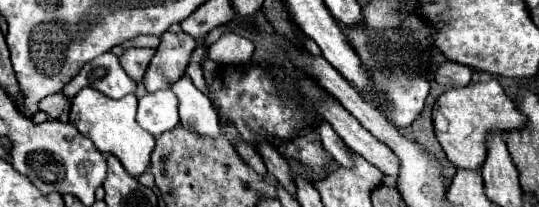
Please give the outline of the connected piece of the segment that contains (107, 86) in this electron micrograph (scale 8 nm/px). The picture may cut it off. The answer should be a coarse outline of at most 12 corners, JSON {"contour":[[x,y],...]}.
{"contour":[[106,52],[64,86],[74,98],[84,86],[108,98],[134,94],[138,84]]}

